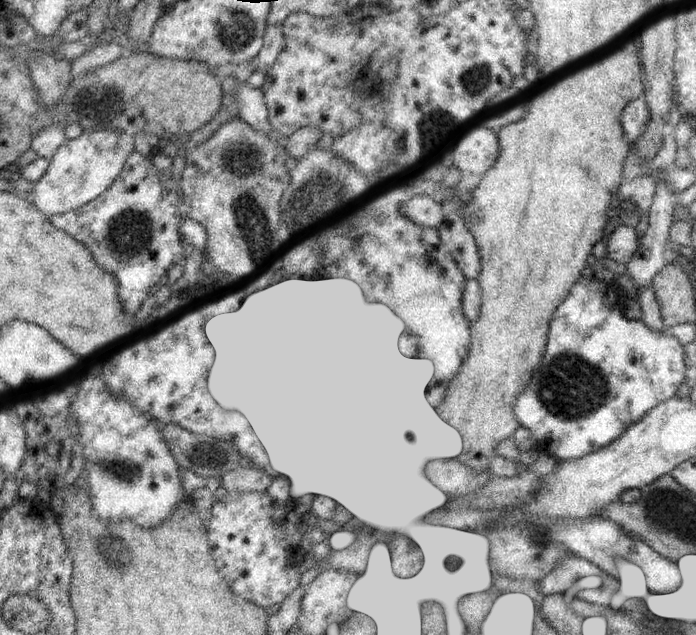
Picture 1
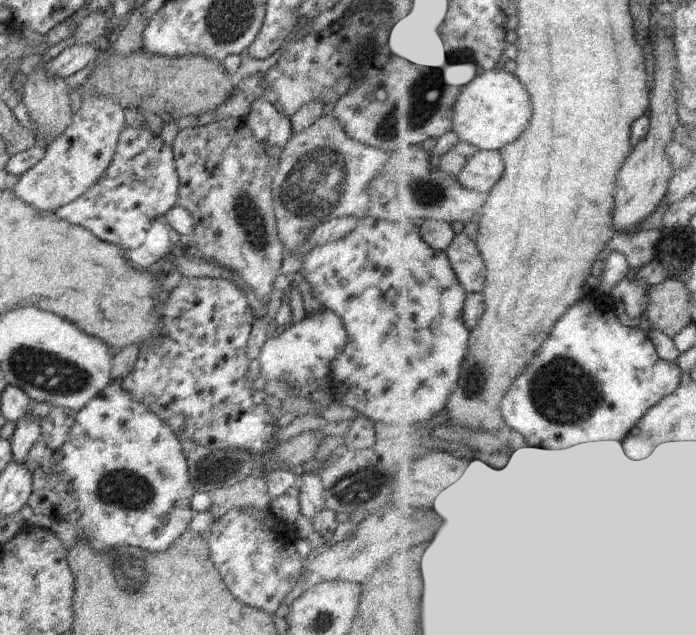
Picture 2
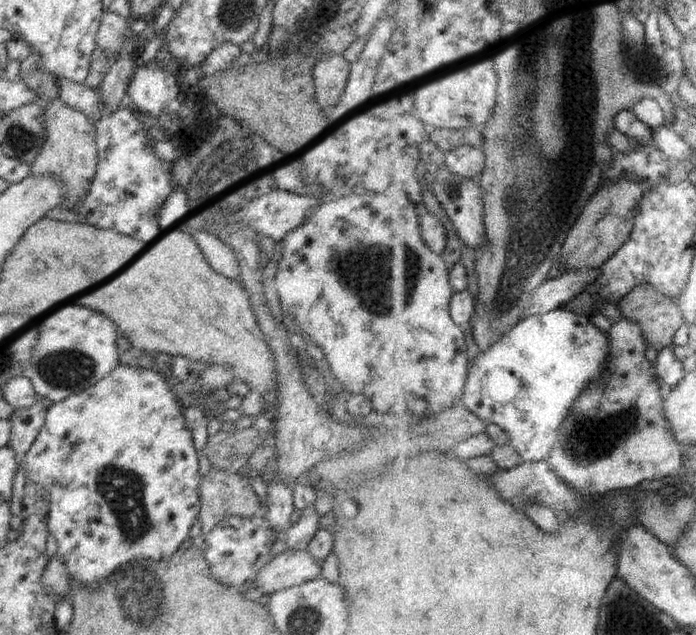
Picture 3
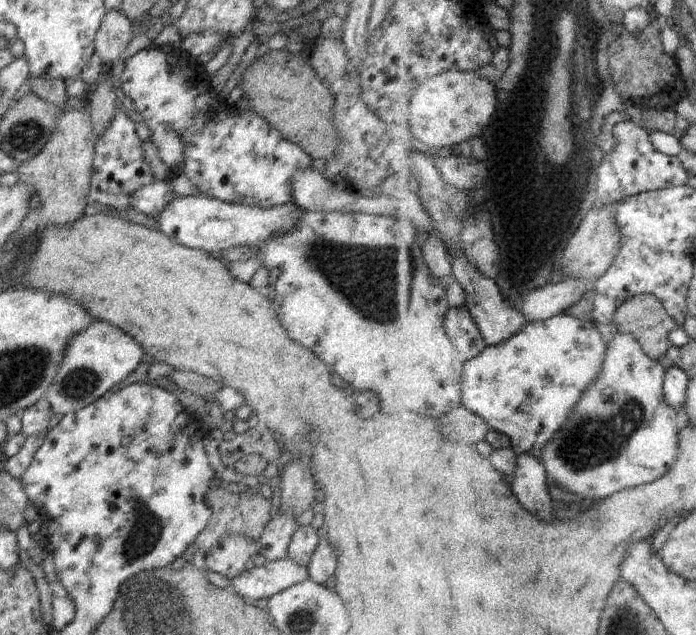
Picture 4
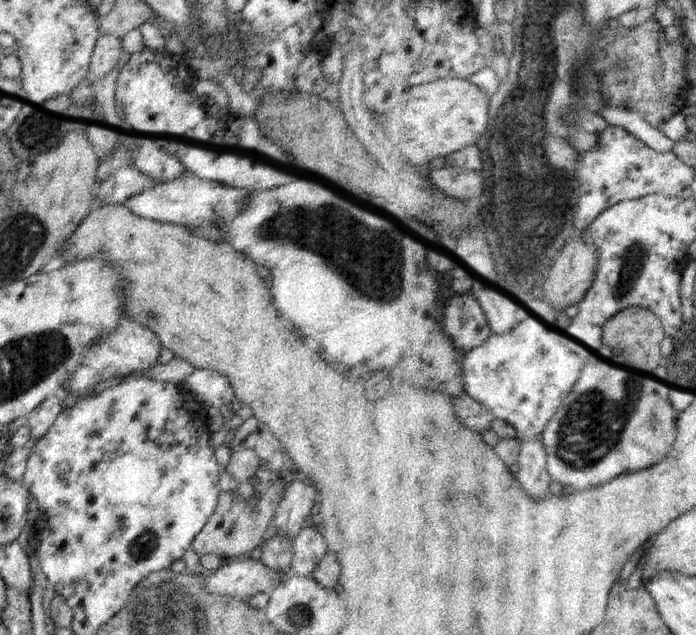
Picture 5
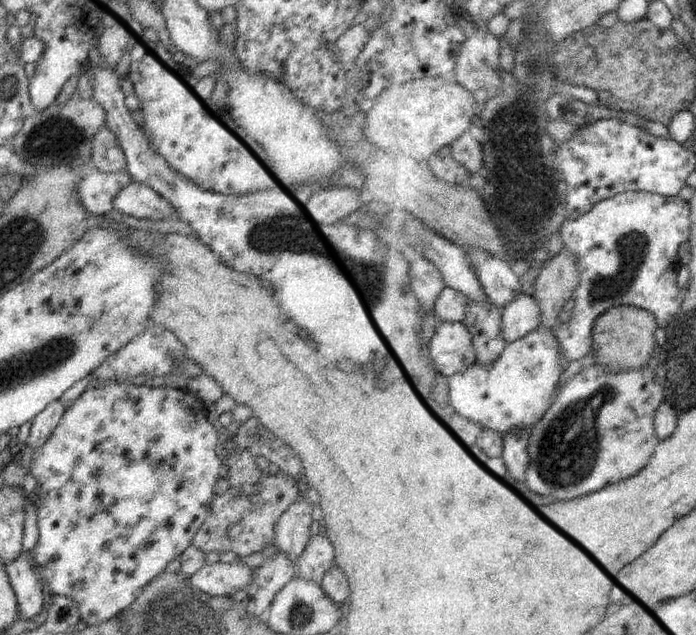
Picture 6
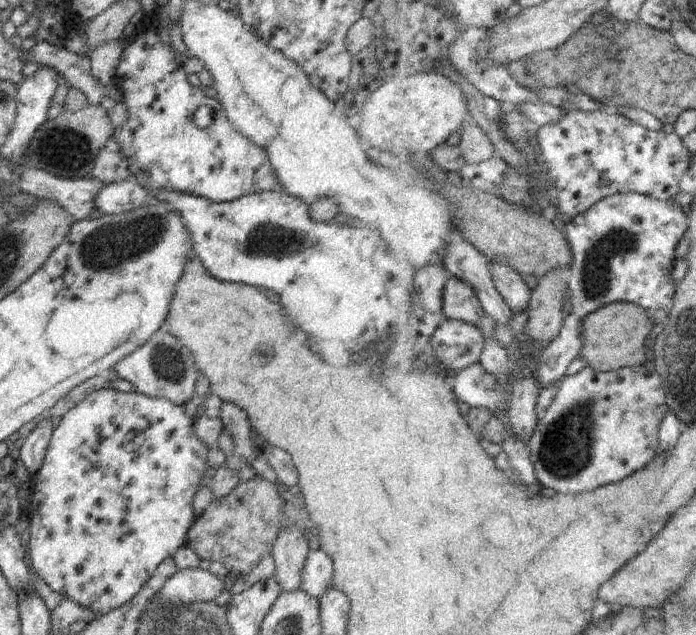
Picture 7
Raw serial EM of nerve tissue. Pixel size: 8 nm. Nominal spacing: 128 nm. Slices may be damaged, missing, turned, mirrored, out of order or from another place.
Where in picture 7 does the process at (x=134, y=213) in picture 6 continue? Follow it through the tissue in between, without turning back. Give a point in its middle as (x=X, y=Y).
(x=119, y=198)

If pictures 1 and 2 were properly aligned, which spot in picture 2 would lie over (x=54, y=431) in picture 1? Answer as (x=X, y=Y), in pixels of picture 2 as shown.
(x=66, y=455)

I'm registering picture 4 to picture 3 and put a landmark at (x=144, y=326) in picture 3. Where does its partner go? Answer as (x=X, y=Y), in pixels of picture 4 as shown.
(x=150, y=338)

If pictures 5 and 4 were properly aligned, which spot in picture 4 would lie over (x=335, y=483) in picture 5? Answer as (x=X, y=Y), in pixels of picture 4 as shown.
(x=333, y=488)

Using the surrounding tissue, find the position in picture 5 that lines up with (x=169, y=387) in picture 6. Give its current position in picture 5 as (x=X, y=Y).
(x=166, y=386)

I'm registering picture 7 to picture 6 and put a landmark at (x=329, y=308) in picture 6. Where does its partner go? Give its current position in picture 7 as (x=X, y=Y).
(x=321, y=315)

